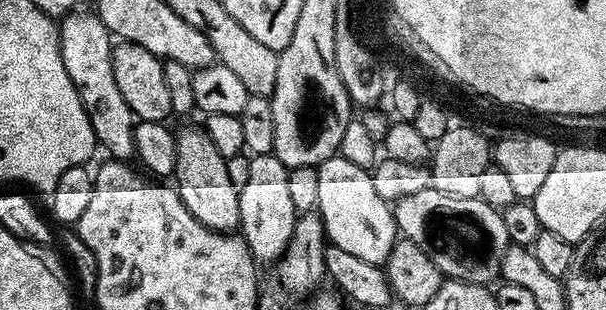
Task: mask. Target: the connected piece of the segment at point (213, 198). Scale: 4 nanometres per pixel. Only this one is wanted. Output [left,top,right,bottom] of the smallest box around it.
[175,128,240,232]

